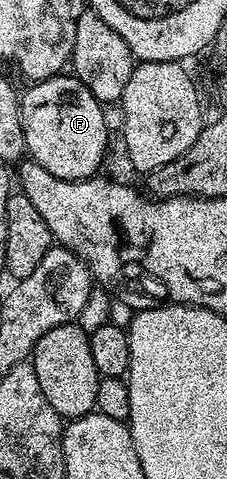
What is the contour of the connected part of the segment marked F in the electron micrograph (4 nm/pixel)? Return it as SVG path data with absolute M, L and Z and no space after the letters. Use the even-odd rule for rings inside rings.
M59 75L49 77L43 81L33 82L29 86L27 93L23 92L20 97L22 106L22 134L26 140L26 153L29 160L40 163L40 167L44 167L44 171L52 171L52 175L56 175L56 179L68 179L69 181L85 181L86 178L95 176L99 172L98 169L102 165L102 160L106 157L106 113L103 102L96 99L96 95L92 95L92 91L88 91L88 87L84 87L84 83L80 83L77 77L73 75Z

